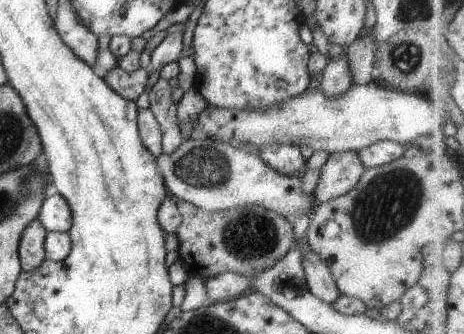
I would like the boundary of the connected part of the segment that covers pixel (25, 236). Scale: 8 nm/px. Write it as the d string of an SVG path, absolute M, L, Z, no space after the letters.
M37 218L27 223L21 231L18 245L18 258L21 272L35 269L44 260L44 237L46 229L39 223Z

